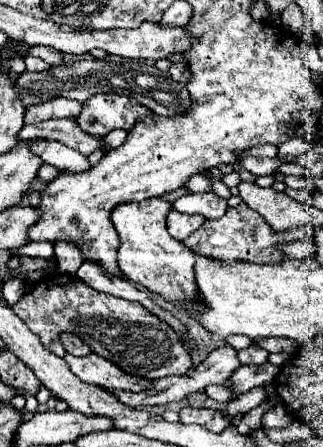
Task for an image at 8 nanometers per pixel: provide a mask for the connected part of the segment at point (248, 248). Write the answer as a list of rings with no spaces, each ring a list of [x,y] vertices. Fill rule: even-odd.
[[[241,202],[237,208],[229,208],[221,218],[205,220],[203,226],[185,240],[185,246],[197,254],[211,256],[217,260],[227,260],[227,262],[247,260],[247,262],[257,262],[257,264],[275,264],[283,260],[283,256],[277,250],[277,244],[293,240],[293,238],[299,240],[305,234],[307,234],[307,228],[289,230],[287,234],[275,234],[263,216],[259,216],[255,210],[251,210],[247,204]]]

